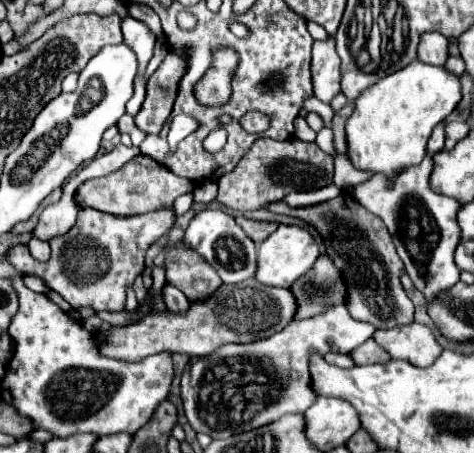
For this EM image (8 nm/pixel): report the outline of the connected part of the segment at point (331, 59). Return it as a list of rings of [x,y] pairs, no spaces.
[[[333,37],[313,43],[313,61],[311,61],[311,83],[313,95],[323,103],[329,103],[339,93],[341,83],[341,59],[335,51]]]

